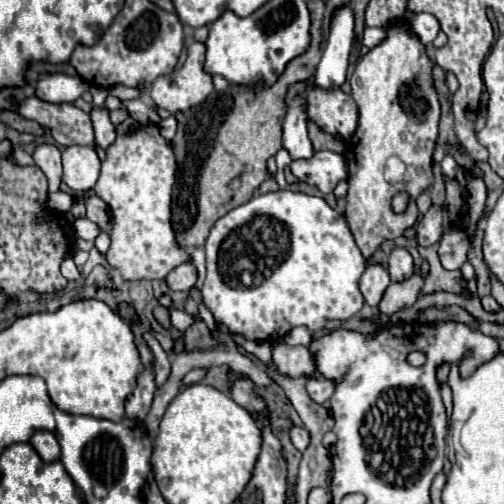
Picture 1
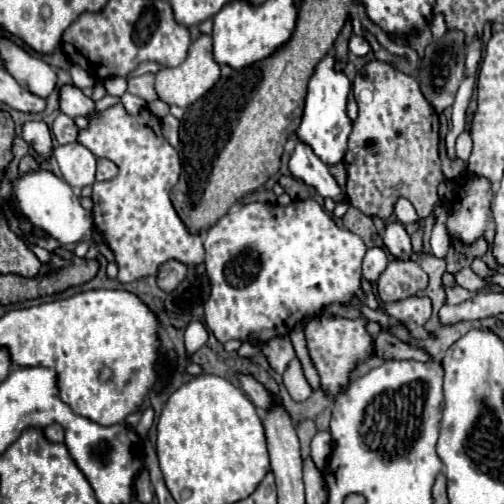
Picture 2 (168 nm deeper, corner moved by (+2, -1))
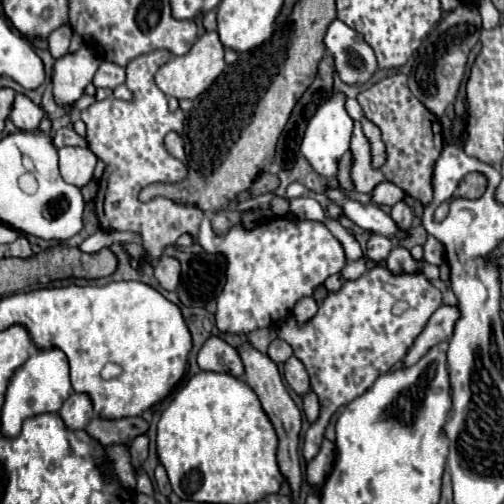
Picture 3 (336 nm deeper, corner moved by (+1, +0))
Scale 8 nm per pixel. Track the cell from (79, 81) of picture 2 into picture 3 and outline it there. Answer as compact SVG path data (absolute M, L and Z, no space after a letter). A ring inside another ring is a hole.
M59 27L49 35L49 53L55 59L61 59L63 55L69 53L69 43L71 43L71 29L69 27Z

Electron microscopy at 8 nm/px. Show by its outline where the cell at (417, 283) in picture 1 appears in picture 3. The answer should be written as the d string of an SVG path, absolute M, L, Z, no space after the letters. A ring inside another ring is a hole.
M395 247L389 257L385 259L385 265L387 269L393 273L393 275L403 275L403 273L421 273L423 271L423 263L413 259L411 253L405 249L405 247Z

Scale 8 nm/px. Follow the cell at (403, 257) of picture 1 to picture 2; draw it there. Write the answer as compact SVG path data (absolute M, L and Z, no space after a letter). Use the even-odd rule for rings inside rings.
M394 220L394 222L388 222L386 224L386 232L384 232L384 244L388 248L388 252L394 256L394 258L410 258L412 254L412 246L410 246L410 236L408 232L404 230L404 224Z

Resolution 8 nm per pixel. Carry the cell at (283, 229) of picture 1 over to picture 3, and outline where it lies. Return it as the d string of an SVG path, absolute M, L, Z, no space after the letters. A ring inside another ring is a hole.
M207 217L201 221L199 245L207 253L219 253L227 261L227 281L217 297L215 325L221 333L245 335L255 329L277 329L281 321L291 317L295 305L303 297L311 297L329 275L341 273L347 257L339 239L319 221L299 217L273 217L253 229L241 223L225 235L215 235Z

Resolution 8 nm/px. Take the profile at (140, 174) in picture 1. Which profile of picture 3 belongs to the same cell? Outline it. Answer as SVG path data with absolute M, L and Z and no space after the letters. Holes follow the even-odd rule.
M161 49L161 51L153 51L153 53L147 53L147 55L141 55L141 57L135 57L129 65L127 65L127 81L125 85L129 87L129 91L133 93L133 101L121 101L121 99L103 99L103 101L97 101L93 103L91 107L87 107L85 111L81 111L81 119L83 123L87 125L87 135L85 135L85 141L87 141L87 147L99 157L105 161L105 175L103 175L103 181L99 183L99 197L97 201L97 219L99 219L99 225L101 229L105 231L131 231L131 233L139 233L141 235L141 245L143 245L143 263L153 263L157 261L165 247L169 245L175 245L175 241L183 235L183 233L189 233L193 237L193 241L197 241L197 233L199 233L199 223L203 219L203 213L195 207L189 207L189 205L177 205L169 199L163 199L163 197L155 197L151 199L149 203L141 203L137 199L139 191L151 183L157 183L157 181L163 181L163 183L177 183L181 179L185 179L187 175L187 169L185 165L175 159L165 143L163 143L163 137L169 133L169 131L181 131L183 128L184 113L181 109L177 109L174 112L169 111L167 107L167 97L159 91L159 87L155 85L153 81L153 75L157 73L157 69L167 63L171 59L171 53Z

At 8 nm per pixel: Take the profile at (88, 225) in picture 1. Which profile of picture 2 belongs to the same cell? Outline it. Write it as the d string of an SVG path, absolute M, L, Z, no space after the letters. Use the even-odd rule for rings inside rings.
M32 170L26 174L18 174L12 182L12 196L16 200L16 206L20 208L20 214L60 244L80 242L92 232L92 214L80 206L80 200L74 194L72 186L68 186L50 170Z

